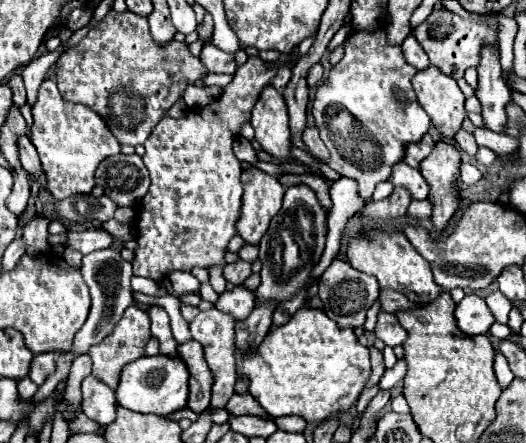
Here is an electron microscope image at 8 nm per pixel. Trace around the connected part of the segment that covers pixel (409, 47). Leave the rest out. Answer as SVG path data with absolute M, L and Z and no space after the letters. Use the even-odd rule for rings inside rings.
M412 34L402 42L402 50L404 50L406 62L412 64L416 70L424 70L424 68L430 66L430 60L426 58L426 52L420 48L418 40Z

